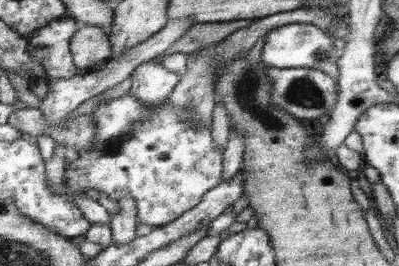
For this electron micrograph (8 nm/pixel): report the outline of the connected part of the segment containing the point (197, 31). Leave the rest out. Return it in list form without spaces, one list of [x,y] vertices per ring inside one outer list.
[[[246,18],[236,21],[225,21],[219,23],[199,23],[195,22],[194,25],[185,32],[185,34],[168,48],[164,54],[160,54],[154,61],[162,62],[163,57],[175,53],[186,55],[188,53],[195,53],[196,51],[206,48],[209,44],[220,42],[226,39],[230,34],[236,30],[249,27],[255,23],[255,19]]]

